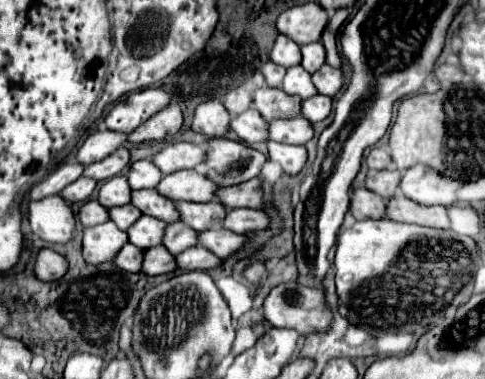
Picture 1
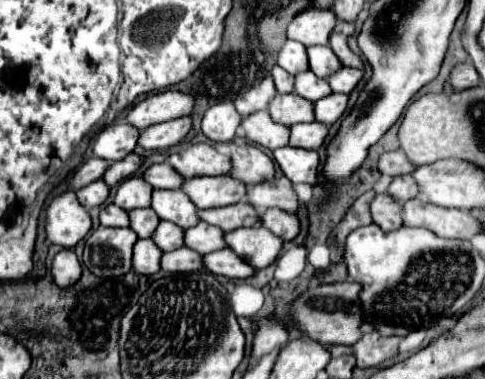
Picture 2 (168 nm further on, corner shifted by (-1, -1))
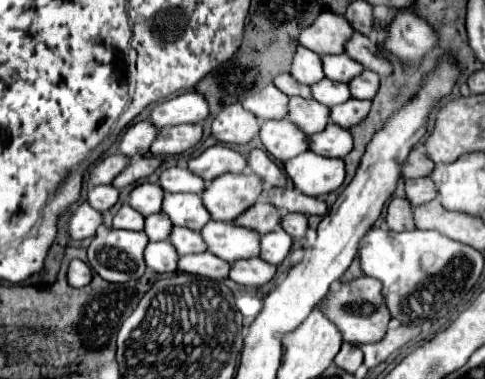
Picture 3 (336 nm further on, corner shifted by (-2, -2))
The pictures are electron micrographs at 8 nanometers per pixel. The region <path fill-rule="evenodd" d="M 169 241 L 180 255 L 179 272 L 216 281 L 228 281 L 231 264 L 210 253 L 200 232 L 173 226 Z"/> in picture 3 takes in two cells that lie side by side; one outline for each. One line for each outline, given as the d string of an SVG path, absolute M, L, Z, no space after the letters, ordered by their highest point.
M173 226L169 241L180 256L204 253L208 250L201 233L187 227Z
M208 250L204 253L180 256L178 262L179 272L216 281L228 281L230 269L230 263L213 255Z

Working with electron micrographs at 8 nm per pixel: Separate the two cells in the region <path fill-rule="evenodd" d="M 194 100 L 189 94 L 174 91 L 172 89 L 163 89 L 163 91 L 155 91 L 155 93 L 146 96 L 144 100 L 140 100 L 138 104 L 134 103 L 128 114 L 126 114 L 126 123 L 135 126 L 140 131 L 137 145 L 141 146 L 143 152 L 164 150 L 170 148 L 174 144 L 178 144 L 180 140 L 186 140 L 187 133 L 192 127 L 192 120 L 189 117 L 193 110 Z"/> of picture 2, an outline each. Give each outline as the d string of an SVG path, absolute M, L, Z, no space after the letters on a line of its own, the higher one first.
M169 88L155 91L150 96L146 96L144 100L140 100L138 104L134 103L129 107L126 123L141 131L159 122L189 116L193 110L193 104L194 100L189 97L189 94Z
M181 116L173 118L166 122L153 124L149 128L140 131L137 145L141 146L143 152L164 150L170 148L174 144L178 144L180 140L186 140L187 133L192 127L192 120L189 116Z

